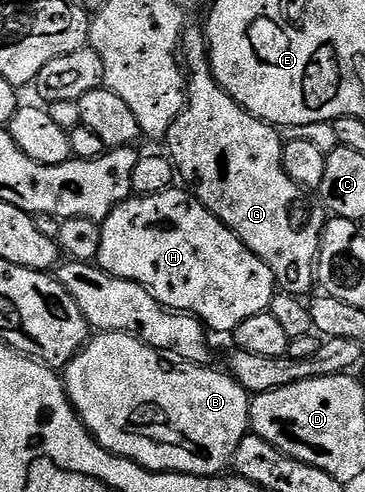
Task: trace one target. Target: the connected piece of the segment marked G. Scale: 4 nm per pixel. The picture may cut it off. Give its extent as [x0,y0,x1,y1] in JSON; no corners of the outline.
[164,25,328,297]

